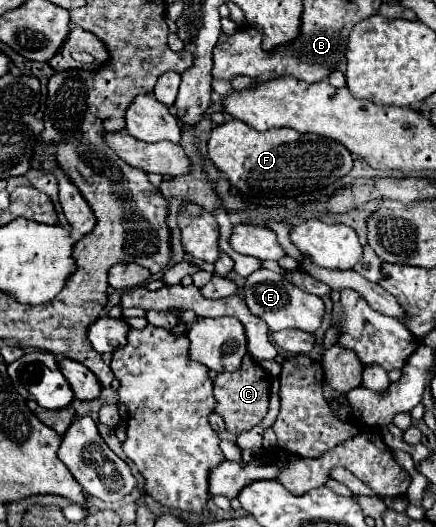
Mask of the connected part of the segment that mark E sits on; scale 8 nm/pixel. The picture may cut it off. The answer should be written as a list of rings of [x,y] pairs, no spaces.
[[[257,270],[251,276],[247,276],[243,286],[243,296],[249,306],[249,310],[263,318],[269,326],[269,330],[285,330],[285,328],[297,328],[303,332],[315,332],[321,324],[325,306],[323,300],[315,294],[303,292],[297,286],[289,284],[281,274],[275,274],[271,270]]]

